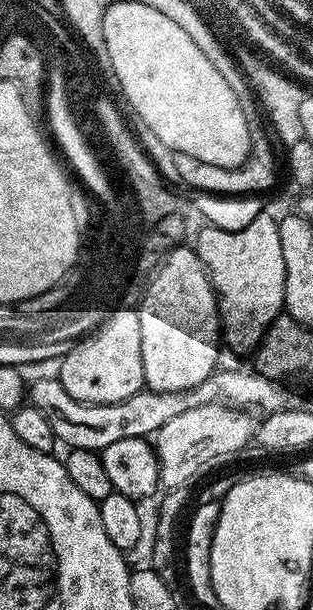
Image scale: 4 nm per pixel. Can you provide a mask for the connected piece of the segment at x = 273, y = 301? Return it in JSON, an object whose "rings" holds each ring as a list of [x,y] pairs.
{"rings":[[[269,212],[255,216],[247,228],[223,231],[205,224],[197,234],[195,249],[209,274],[213,294],[217,298],[219,334],[237,354],[252,355],[271,324],[285,310],[285,265],[283,244],[279,240],[281,227]]]}

